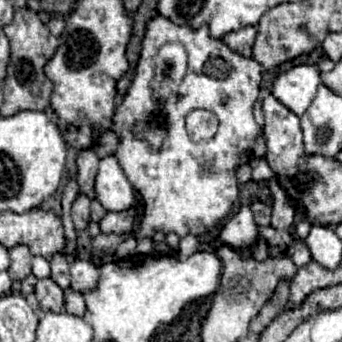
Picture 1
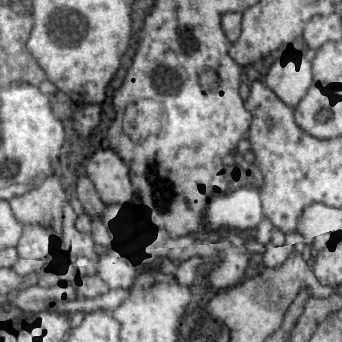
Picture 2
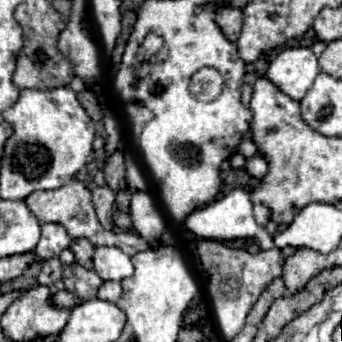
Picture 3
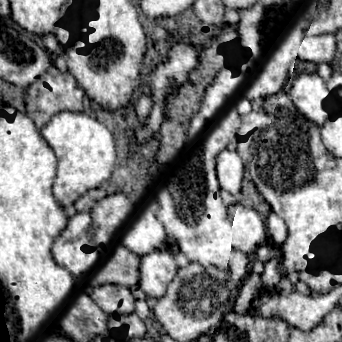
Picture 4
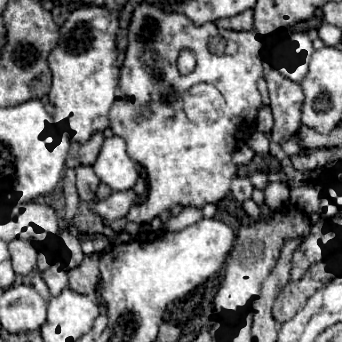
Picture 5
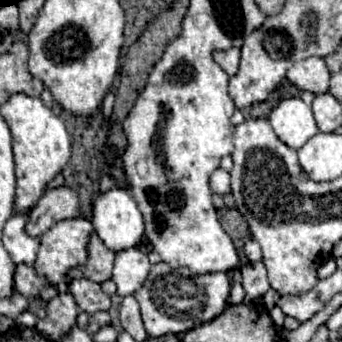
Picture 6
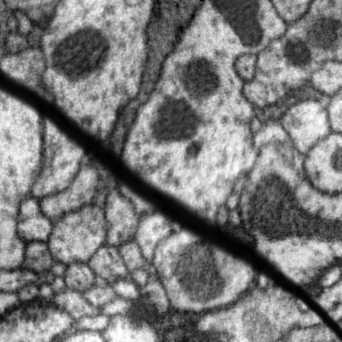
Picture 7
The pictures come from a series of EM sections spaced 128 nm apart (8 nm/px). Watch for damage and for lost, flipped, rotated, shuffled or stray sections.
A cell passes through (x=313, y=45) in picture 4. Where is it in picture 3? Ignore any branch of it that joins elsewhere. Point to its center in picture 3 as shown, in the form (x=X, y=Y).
(x=334, y=23)

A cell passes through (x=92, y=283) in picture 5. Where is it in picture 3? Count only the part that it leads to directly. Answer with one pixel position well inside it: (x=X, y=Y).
(x=111, y=292)

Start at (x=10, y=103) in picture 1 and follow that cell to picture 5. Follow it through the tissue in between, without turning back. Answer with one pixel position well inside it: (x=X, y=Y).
(x=23, y=74)

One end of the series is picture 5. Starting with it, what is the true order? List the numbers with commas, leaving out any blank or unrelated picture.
5, 1, 3, 2, 7, 6, 4

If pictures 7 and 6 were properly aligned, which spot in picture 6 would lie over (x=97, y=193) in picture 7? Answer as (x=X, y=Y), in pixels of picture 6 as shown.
(x=68, y=220)

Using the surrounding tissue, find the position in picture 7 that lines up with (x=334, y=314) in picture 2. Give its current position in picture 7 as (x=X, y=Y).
(x=319, y=336)

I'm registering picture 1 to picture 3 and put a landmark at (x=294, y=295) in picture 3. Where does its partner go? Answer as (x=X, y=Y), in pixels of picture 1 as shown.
(x=300, y=316)

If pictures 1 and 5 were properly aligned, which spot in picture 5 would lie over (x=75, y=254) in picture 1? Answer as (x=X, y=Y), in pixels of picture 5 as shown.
(x=84, y=239)

